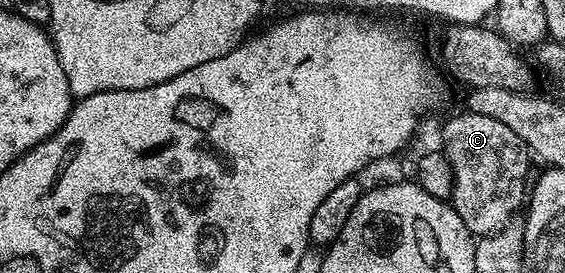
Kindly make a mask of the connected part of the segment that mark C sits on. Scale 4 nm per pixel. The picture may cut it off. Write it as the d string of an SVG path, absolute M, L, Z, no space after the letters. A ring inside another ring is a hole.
M466 110L460 112L460 116L453 117L443 128L441 151L453 170L453 194L449 203L461 218L461 222L465 222L472 237L482 238L512 223L511 212L524 207L525 193L529 188L527 167L533 163L533 160L521 138L517 138L517 134L509 130L509 126L504 126L485 114L473 114Z

